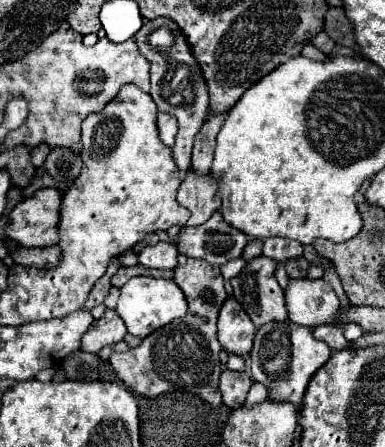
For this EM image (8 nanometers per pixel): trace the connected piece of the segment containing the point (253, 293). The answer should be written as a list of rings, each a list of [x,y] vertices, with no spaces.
[[[259,256],[253,258],[245,264],[245,268],[241,270],[239,276],[231,278],[231,286],[235,290],[235,300],[243,306],[243,310],[249,314],[251,322],[259,328],[263,324],[269,322],[283,322],[287,318],[287,310],[285,310],[285,294],[283,288],[279,286],[277,278],[275,278],[275,262],[267,256]]]

